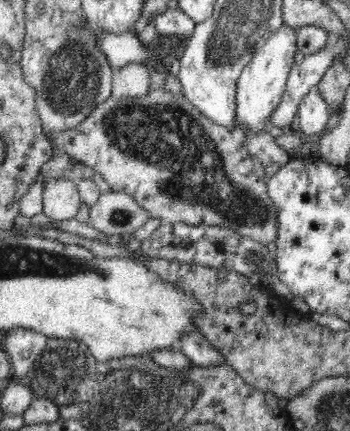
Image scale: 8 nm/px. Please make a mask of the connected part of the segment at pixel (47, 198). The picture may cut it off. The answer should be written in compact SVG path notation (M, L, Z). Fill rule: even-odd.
M48 178L45 180L42 193L43 214L51 220L72 220L78 208L81 198L76 181L60 178Z

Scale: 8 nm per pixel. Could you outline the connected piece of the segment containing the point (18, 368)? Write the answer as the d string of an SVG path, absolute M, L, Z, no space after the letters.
M16 328L4 335L2 350L7 353L13 378L23 380L45 350L48 338L28 328Z

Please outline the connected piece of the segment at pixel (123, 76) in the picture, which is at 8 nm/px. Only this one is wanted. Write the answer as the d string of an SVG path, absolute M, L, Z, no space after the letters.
M142 64L122 66L113 73L112 97L128 97L130 99L143 97L150 88L149 70Z

